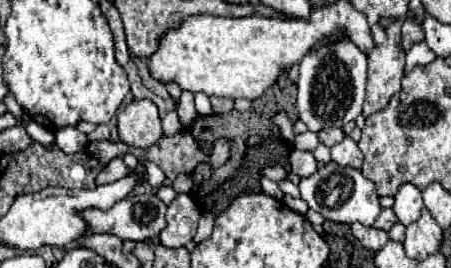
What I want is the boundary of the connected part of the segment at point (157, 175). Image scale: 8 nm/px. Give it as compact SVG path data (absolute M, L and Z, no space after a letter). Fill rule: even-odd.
M144 160L142 164L147 170L147 182L154 188L159 188L166 176L164 172L154 163Z

